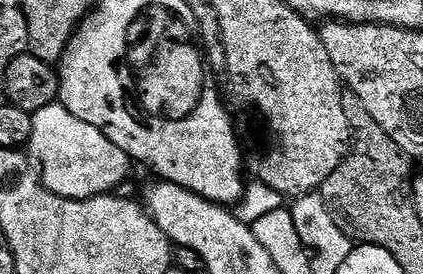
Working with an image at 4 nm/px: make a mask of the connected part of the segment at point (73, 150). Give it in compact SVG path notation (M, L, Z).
M60 103L43 107L43 111L33 114L33 134L28 148L39 166L41 181L47 191L60 197L91 201L120 190L117 188L129 177L131 162L128 155L115 147L99 127L91 127L91 123L83 123L83 119L75 119L75 115Z

